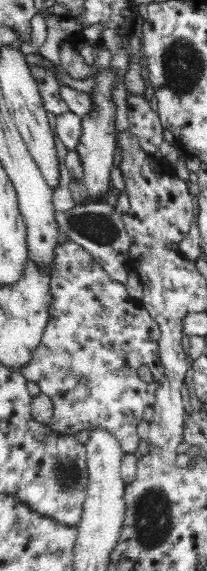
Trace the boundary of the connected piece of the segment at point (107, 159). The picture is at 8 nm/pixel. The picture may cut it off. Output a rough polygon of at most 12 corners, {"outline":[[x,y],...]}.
{"outline":[[98,74],[76,149],[95,202],[113,189],[115,78]]}

